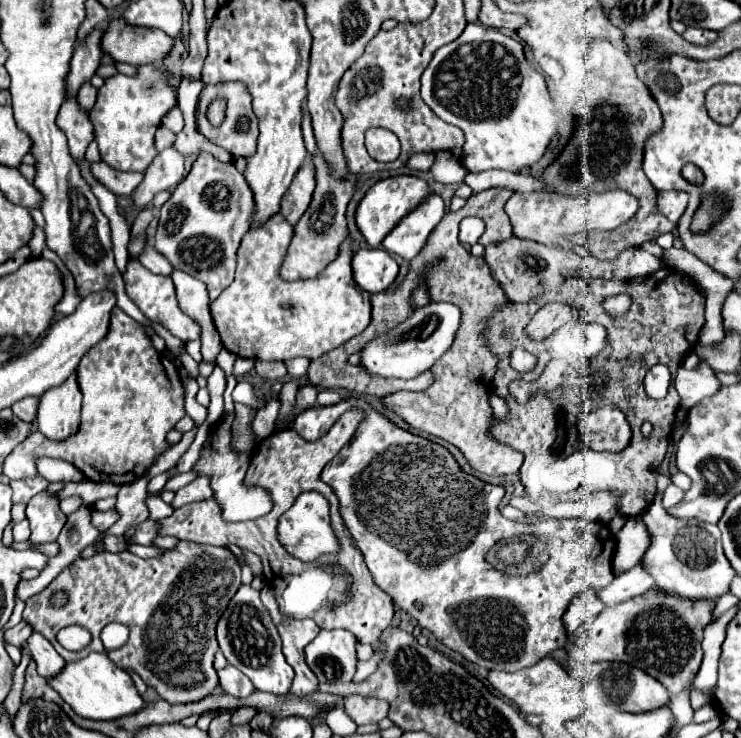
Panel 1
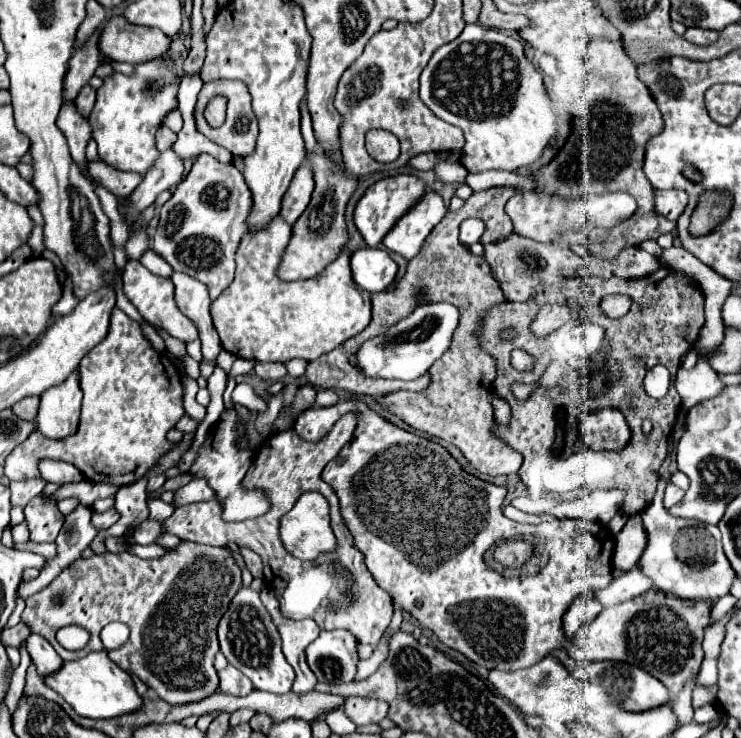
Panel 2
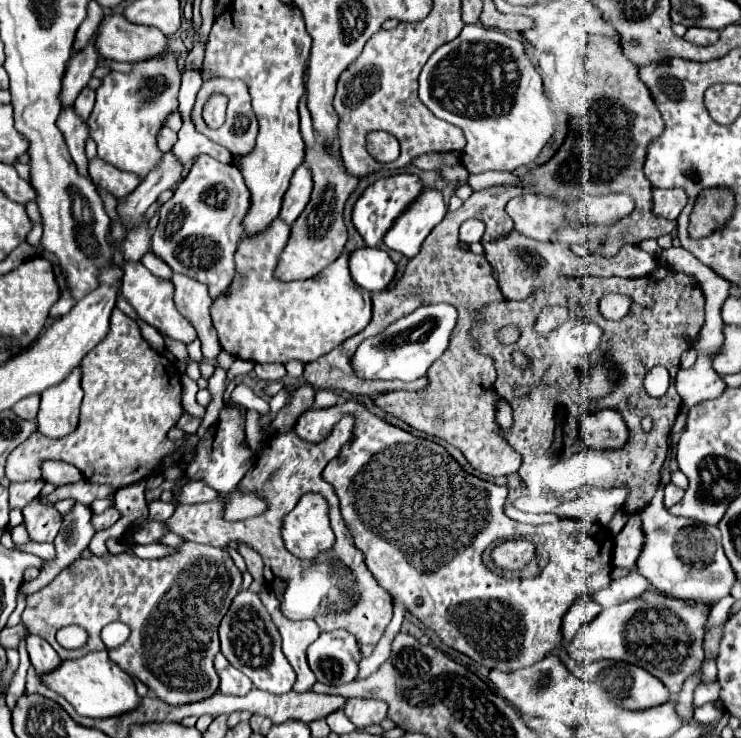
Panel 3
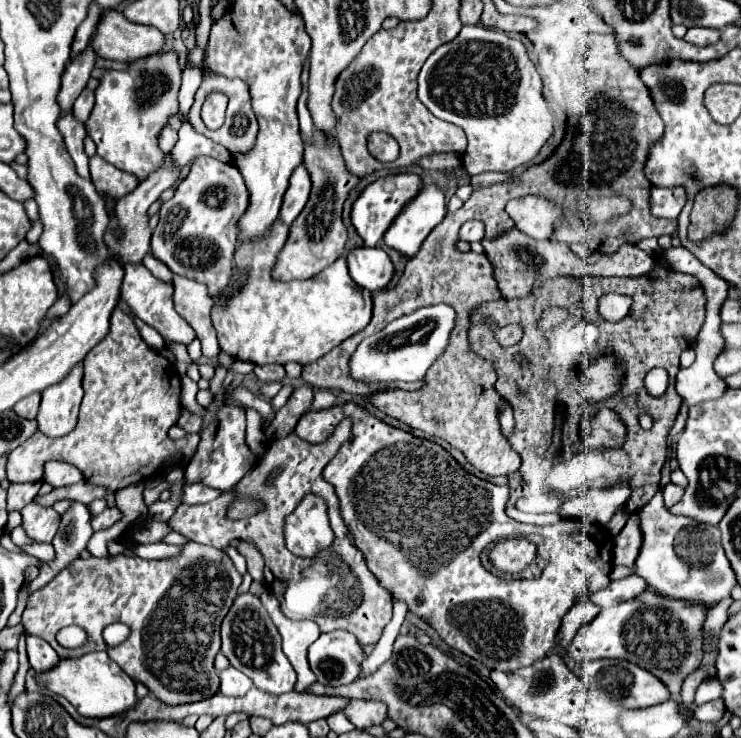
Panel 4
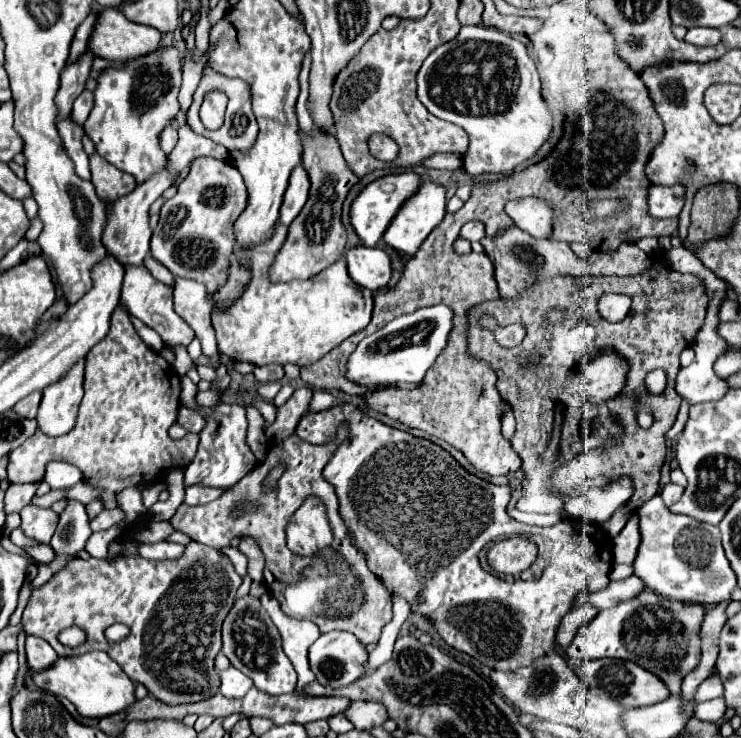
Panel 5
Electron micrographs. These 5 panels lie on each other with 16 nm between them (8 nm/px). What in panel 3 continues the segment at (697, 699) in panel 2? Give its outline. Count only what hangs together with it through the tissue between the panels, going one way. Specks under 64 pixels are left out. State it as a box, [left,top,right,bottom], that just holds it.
[694,684,718,706]

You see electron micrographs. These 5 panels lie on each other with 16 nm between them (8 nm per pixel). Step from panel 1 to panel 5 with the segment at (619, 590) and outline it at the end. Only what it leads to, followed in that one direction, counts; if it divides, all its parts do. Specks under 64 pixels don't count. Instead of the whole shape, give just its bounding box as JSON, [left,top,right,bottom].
[574,576,646,608]

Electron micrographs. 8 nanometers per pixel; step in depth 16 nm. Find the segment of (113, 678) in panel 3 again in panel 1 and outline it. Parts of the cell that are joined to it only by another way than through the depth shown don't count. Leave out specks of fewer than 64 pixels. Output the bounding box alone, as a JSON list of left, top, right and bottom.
[48,652,146,720]

